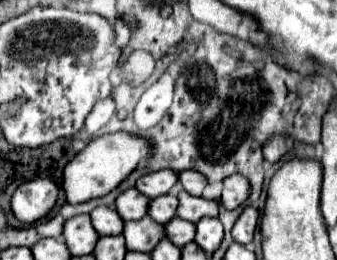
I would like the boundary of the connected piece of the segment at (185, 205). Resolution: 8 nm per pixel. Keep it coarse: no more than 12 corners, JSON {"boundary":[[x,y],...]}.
{"boundary":[[178,194],[178,216],[198,222],[218,216],[218,202]]}

